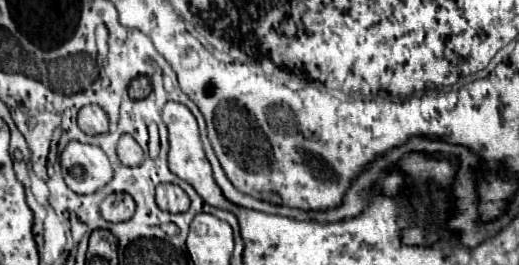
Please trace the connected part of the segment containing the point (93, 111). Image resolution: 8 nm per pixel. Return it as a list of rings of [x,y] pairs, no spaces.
[[[87,105],[79,111],[79,129],[87,135],[99,135],[109,131],[107,113],[99,105]]]

